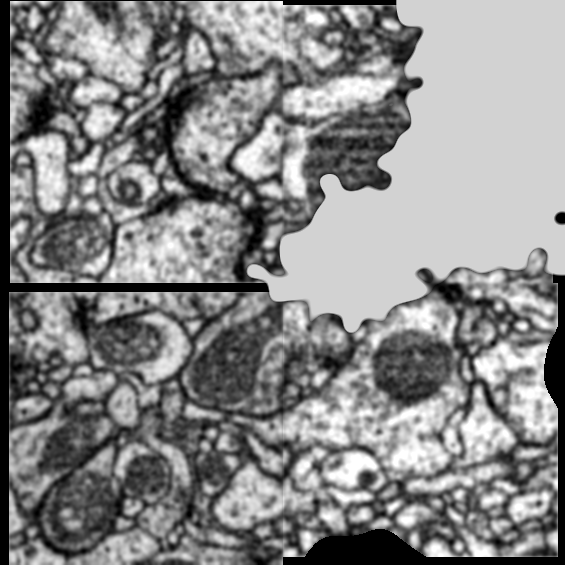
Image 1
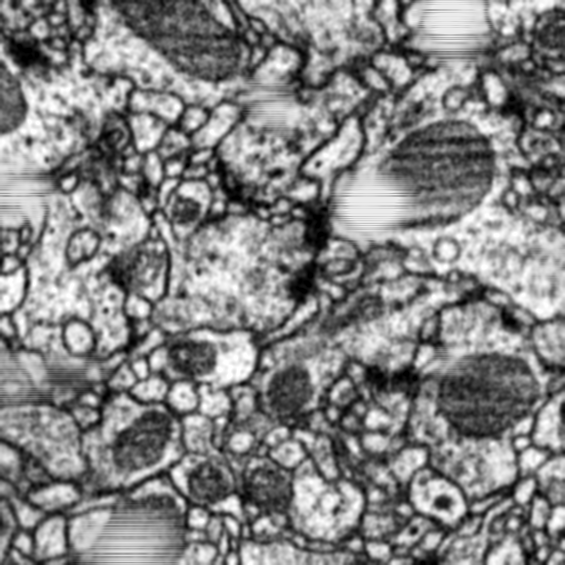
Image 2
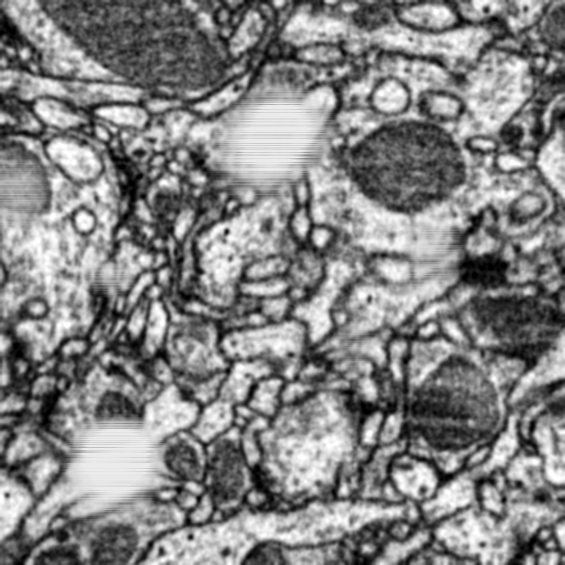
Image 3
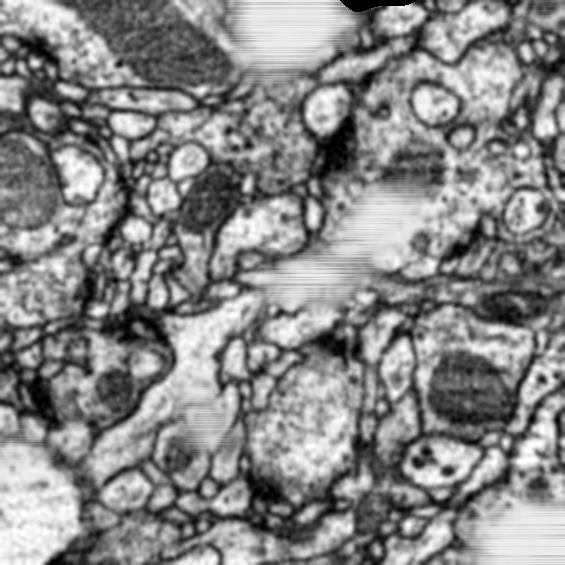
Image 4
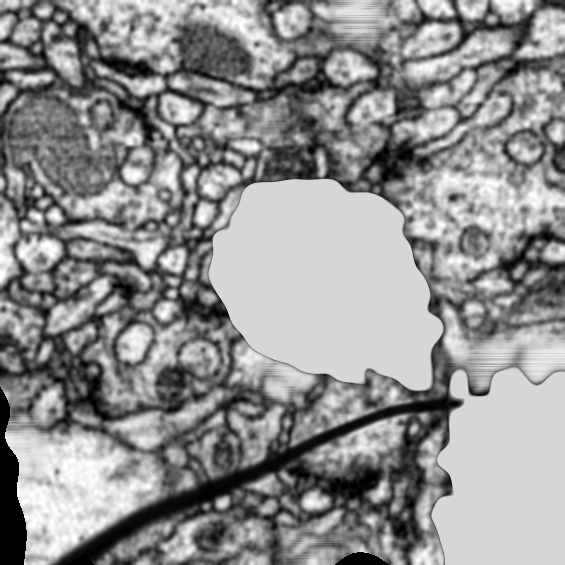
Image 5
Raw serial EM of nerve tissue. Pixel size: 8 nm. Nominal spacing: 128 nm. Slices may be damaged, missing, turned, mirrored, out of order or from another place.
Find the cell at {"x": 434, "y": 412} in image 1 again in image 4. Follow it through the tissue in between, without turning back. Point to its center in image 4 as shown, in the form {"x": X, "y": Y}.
{"x": 469, "y": 365}

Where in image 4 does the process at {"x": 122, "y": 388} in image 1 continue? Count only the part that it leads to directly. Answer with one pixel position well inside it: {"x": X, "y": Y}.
{"x": 159, "y": 296}

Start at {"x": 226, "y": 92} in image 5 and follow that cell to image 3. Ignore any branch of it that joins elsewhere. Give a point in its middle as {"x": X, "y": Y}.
{"x": 19, "y": 83}

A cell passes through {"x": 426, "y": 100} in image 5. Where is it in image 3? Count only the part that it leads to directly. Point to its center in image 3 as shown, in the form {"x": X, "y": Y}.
{"x": 406, "y": 180}

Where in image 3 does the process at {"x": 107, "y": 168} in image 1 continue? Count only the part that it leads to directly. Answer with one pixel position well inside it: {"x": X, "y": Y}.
{"x": 229, "y": 95}

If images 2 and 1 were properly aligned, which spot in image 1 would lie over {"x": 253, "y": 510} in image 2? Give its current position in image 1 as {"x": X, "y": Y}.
{"x": 194, "y": 495}

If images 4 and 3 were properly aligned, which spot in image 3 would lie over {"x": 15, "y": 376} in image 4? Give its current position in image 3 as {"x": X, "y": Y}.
{"x": 24, "y": 391}

